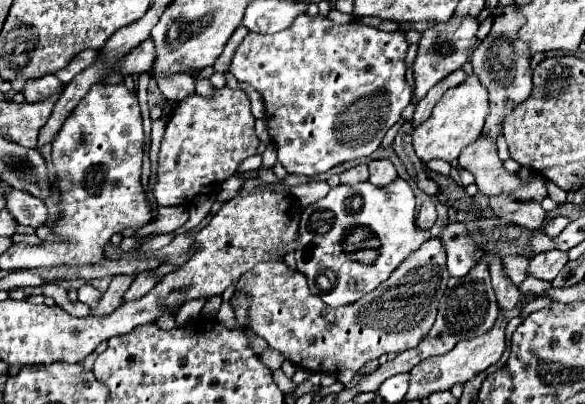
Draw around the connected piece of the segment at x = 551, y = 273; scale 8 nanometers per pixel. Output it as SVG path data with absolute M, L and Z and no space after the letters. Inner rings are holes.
M559 250L539 253L530 260L530 274L540 280L554 280L568 262L568 254Z

